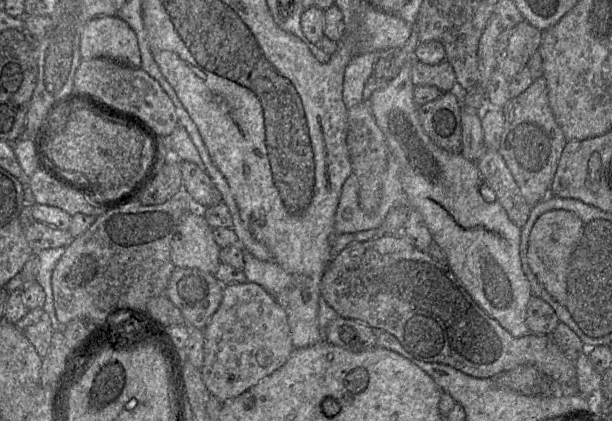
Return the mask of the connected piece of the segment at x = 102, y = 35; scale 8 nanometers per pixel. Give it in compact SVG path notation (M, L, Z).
M118 16L88 21L81 33L80 54L82 59L108 58L132 68L141 67L136 34Z

